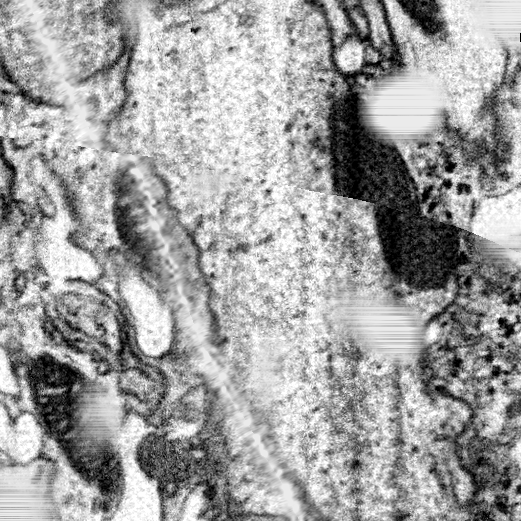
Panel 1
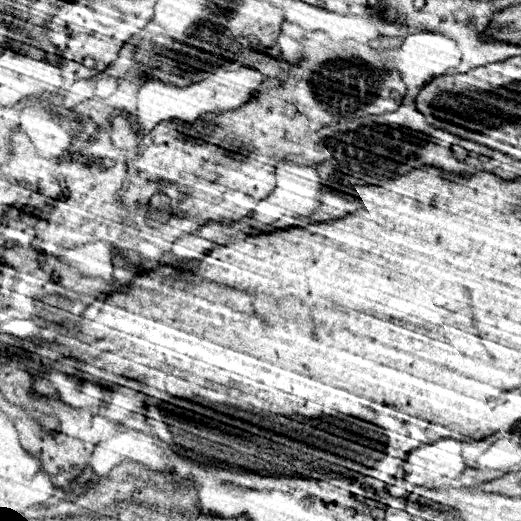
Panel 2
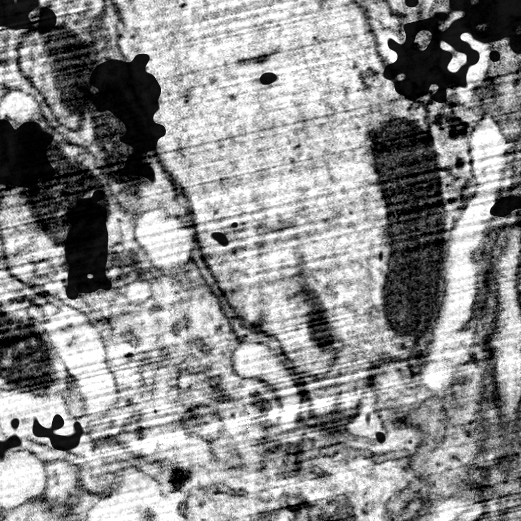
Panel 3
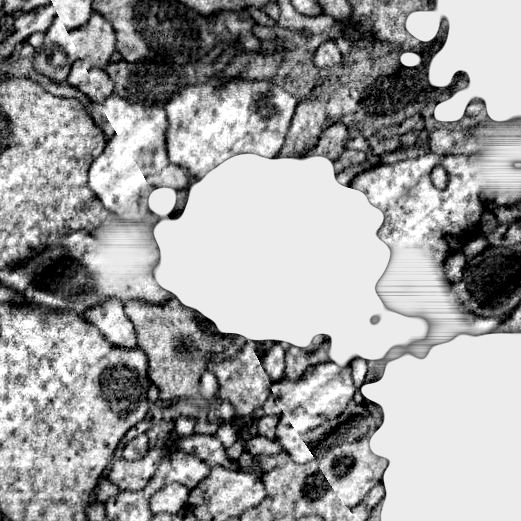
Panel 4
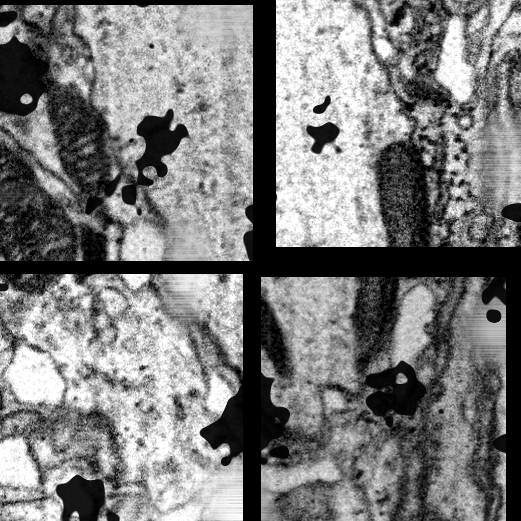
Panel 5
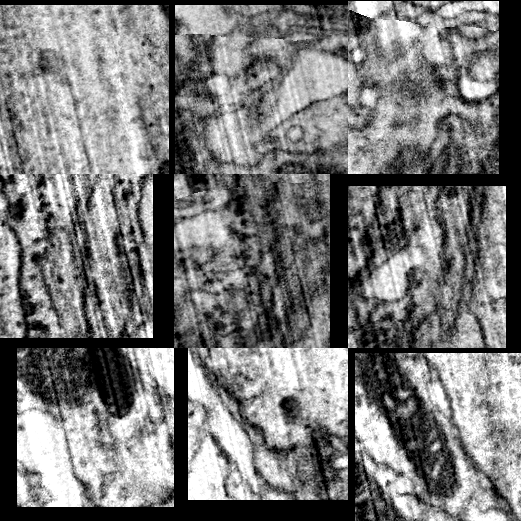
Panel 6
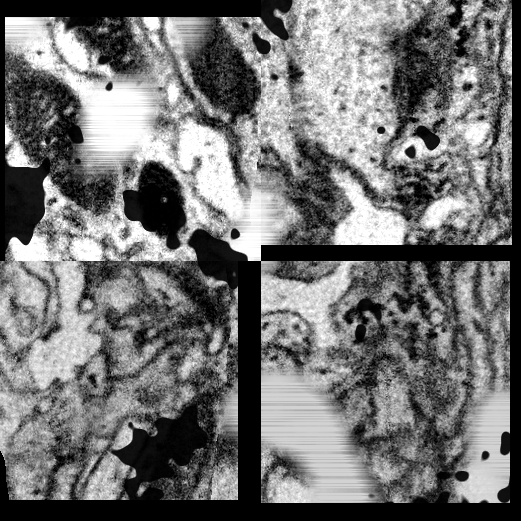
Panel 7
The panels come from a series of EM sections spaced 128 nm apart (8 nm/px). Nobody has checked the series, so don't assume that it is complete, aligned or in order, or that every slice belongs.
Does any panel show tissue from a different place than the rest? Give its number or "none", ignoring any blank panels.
4

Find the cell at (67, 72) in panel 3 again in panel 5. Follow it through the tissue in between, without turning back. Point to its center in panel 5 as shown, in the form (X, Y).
(40, 10)

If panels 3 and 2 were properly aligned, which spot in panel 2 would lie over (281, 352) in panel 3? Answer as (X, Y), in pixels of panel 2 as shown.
(184, 287)

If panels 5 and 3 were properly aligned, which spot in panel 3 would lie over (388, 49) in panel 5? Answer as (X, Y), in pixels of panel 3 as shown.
(391, 29)

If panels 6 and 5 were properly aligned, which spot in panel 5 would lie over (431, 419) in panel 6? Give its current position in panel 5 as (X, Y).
(80, 91)

